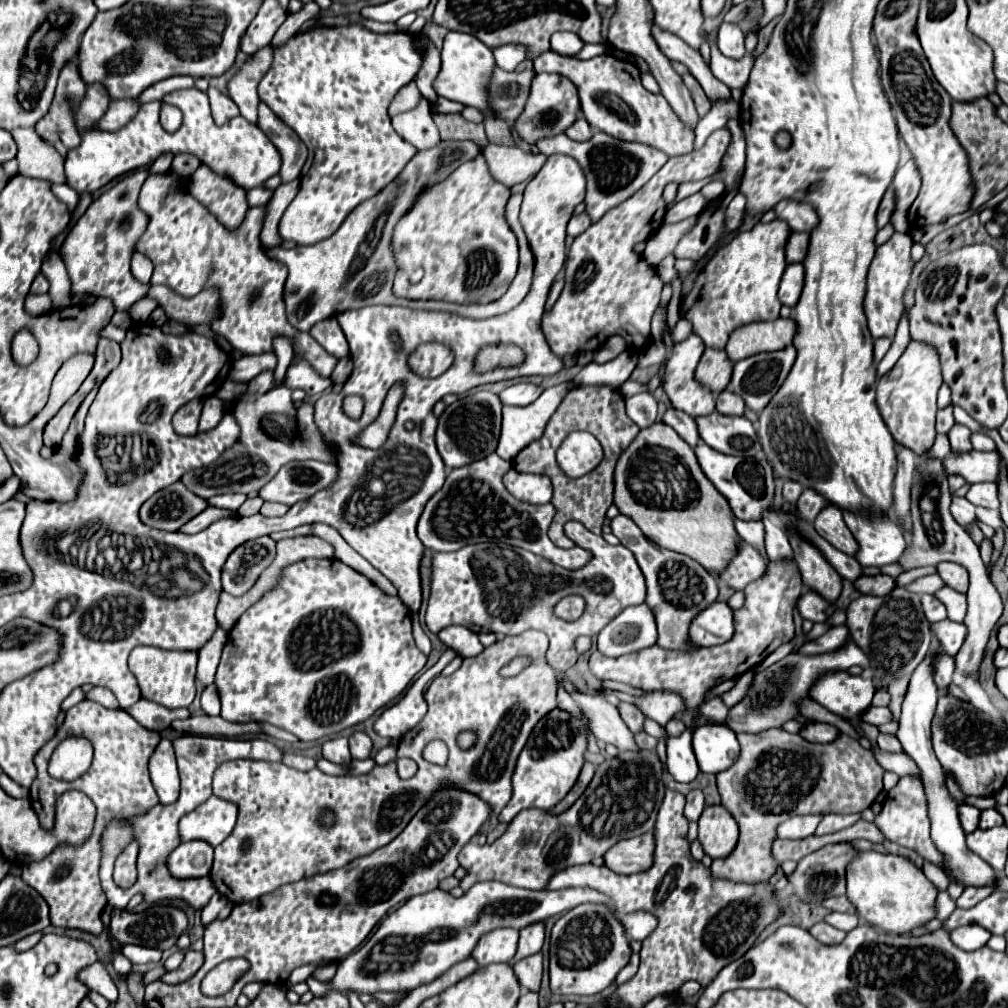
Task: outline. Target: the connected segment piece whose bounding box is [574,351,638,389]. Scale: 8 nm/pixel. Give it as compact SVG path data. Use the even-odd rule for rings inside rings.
M620 353L616 359L608 361L608 363L588 363L576 377L574 383L576 385L608 385L612 389L618 389L632 373L632 369L636 367L638 355L634 353Z

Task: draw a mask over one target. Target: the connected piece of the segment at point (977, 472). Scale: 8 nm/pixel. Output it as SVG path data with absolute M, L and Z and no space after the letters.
M970 451L970 453L950 453L946 459L946 471L948 475L956 473L962 475L968 483L980 483L980 481L998 481L1002 459L998 451L982 453L982 451Z

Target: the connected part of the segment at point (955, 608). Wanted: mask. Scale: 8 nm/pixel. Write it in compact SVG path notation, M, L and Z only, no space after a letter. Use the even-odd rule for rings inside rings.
M944 587L936 593L936 597L946 605L948 609L948 619L962 623L966 617L966 595L960 591L954 591L952 587Z

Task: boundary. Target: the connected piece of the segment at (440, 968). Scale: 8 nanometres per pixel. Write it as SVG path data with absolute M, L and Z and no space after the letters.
M484 881L476 883L460 899L454 899L448 891L434 889L424 895L414 895L402 907L392 911L358 951L338 963L338 971L332 981L324 983L308 977L306 983L314 997L324 997L332 989L340 993L354 991L358 995L372 995L378 991L412 991L420 985L432 983L452 965L466 961L484 933L500 927L520 931L532 923L546 921L552 915L566 913L568 909L588 901L612 905L612 901L608 901L602 893L590 889L528 891L506 883Z

